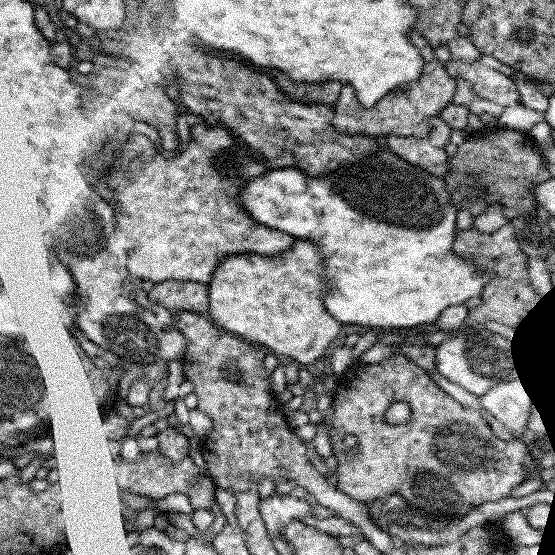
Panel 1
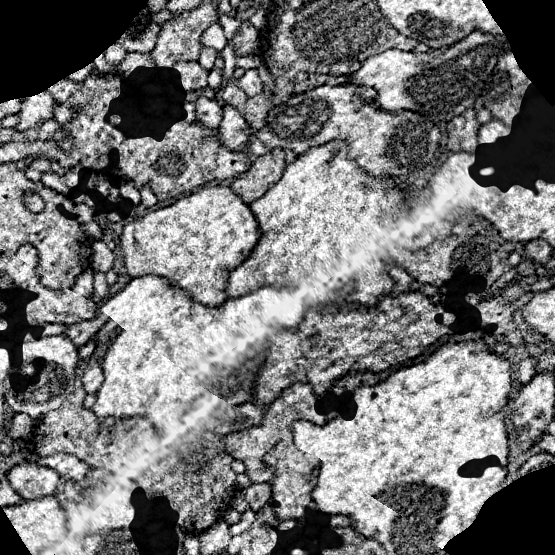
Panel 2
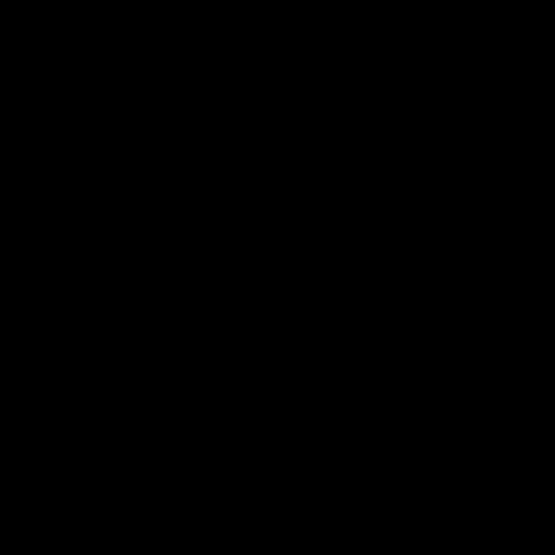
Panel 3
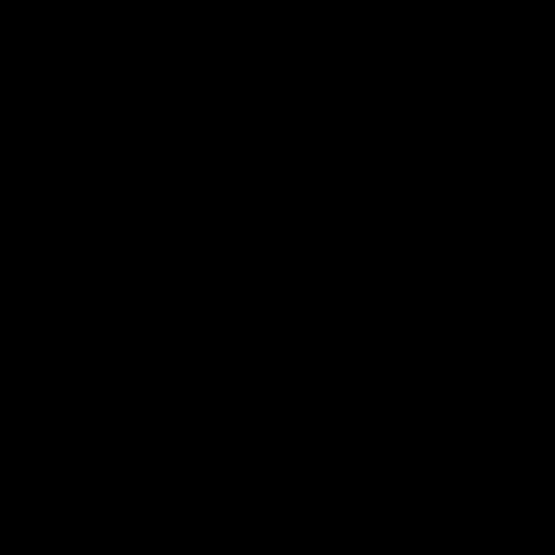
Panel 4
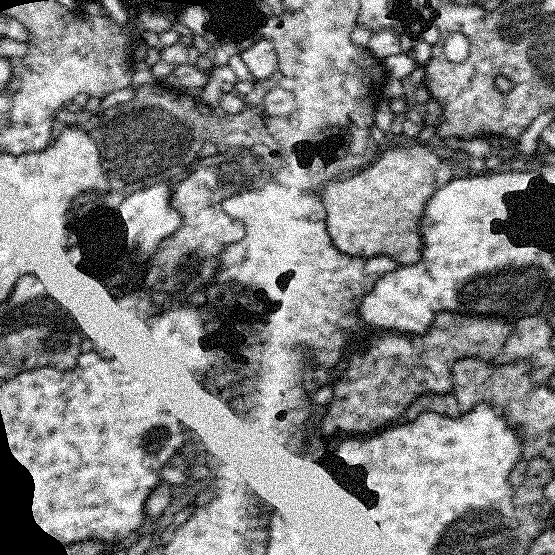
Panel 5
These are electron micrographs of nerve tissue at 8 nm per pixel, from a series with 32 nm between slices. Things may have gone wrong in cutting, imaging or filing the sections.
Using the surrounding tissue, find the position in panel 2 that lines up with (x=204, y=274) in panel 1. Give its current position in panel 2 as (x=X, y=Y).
(x=258, y=211)

